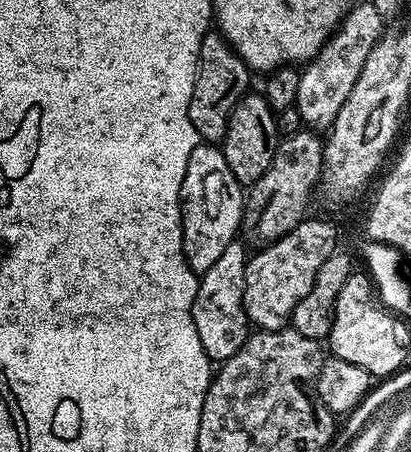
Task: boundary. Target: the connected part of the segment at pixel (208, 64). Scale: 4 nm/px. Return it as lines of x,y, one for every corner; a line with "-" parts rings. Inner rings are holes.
207,33
198,57
198,76
188,113
192,117
192,125
196,125
199,140
218,145
226,138
230,114
242,102
242,96
247,94
249,87
246,86
250,83
252,71
218,33

